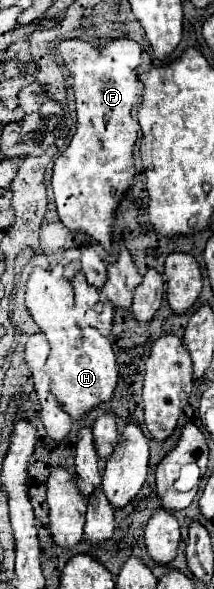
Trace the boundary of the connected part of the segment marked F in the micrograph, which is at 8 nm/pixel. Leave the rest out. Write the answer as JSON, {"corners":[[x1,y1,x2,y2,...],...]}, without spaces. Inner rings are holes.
{"corners":[[75,37,61,41,57,45,57,55,63,59,65,69,73,79,73,95,77,105,77,131,69,147,55,159,53,165,51,187,53,187,57,213,67,229,83,231,91,235,95,241,103,243,105,249,109,249,115,207,119,205,123,193,131,187,135,173,133,145,137,141,139,123,133,119,133,109,141,103,141,91,143,91,143,85,137,75,137,69,141,65,141,45,127,37,111,39,99,45,95,45,95,41]]}

